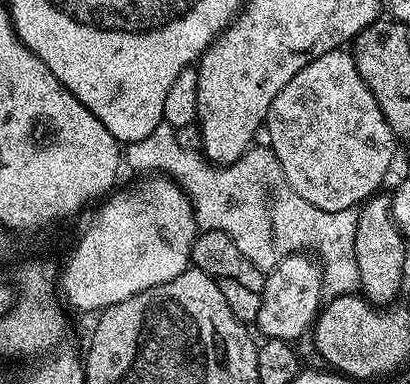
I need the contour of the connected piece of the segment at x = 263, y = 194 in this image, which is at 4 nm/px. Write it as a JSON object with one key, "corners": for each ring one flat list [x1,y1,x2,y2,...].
{"corners":[[162,123,144,139,128,142,123,161,141,173,137,175,164,175,175,182,189,196,198,230,223,231,255,267,268,271,289,254,304,251,319,262,321,283,330,298,348,297,360,290,359,267,355,264,357,209,328,213,307,203,307,199,299,199,281,174,268,144,251,147,230,165,210,165,200,152,183,151,175,130]]}

